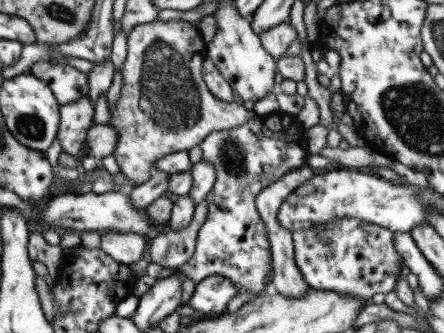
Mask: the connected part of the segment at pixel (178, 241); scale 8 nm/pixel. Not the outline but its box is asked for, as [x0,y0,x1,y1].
[144,200,206,269]

